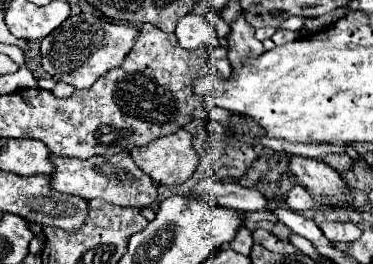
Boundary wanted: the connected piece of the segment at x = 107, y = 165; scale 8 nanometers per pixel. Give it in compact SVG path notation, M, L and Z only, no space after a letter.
M128 152L116 154L112 158L92 156L88 160L52 156L50 162L54 166L54 172L50 176L50 186L56 192L74 194L84 200L100 198L100 200L116 204L116 206L134 206L134 208L152 206L156 200L156 184L146 178L146 174L132 162Z

